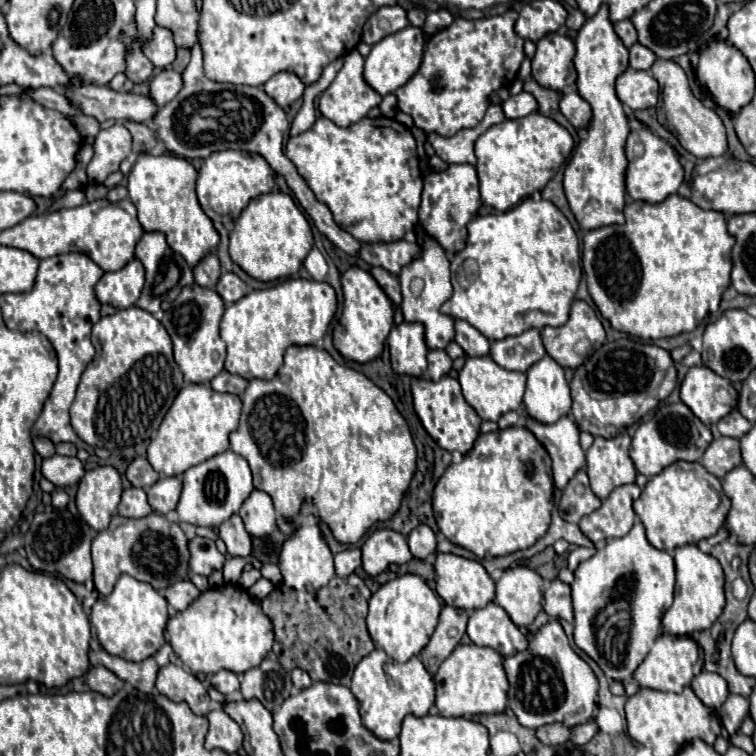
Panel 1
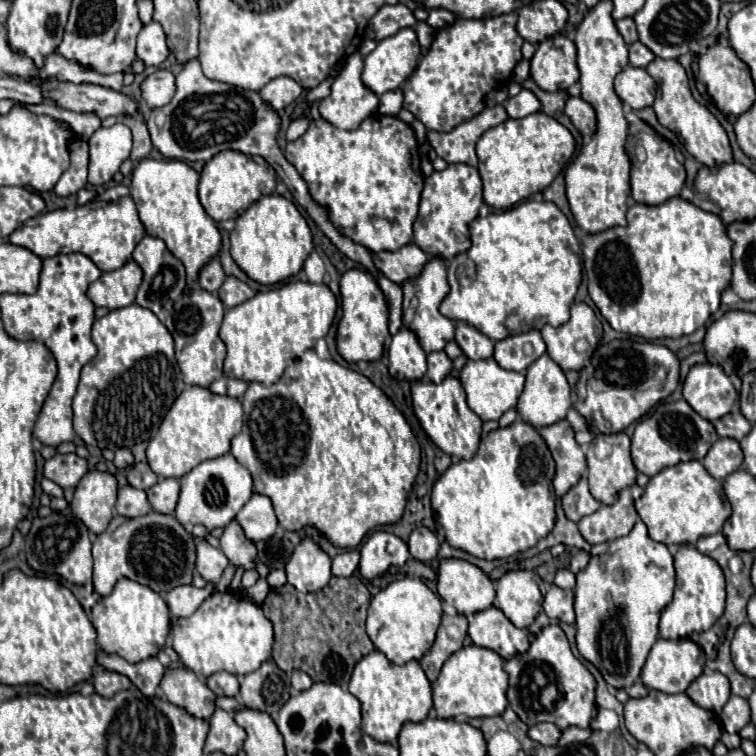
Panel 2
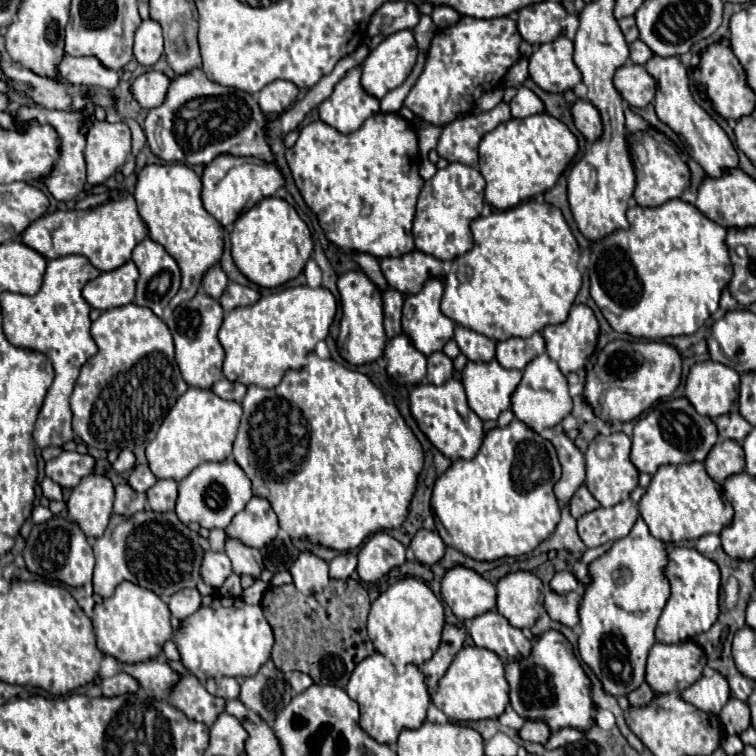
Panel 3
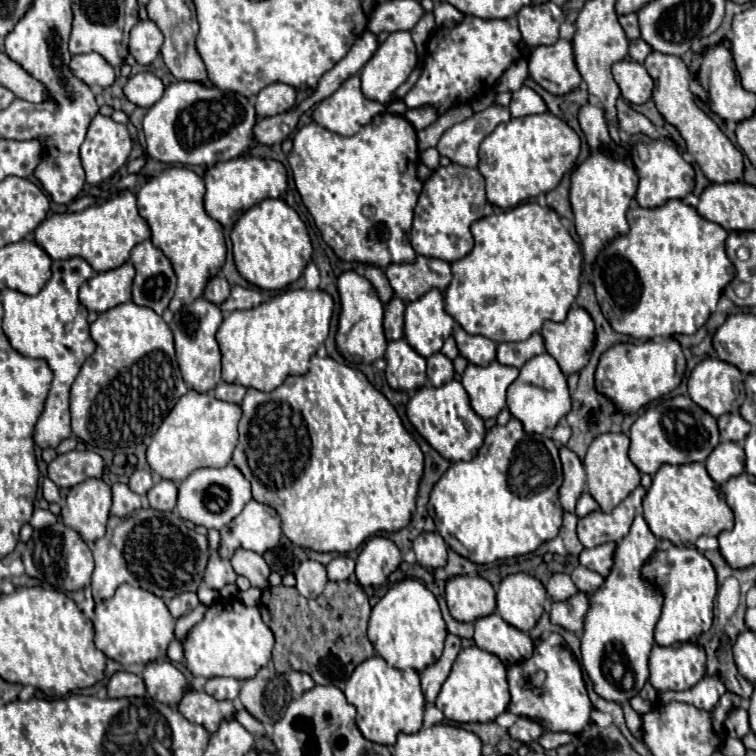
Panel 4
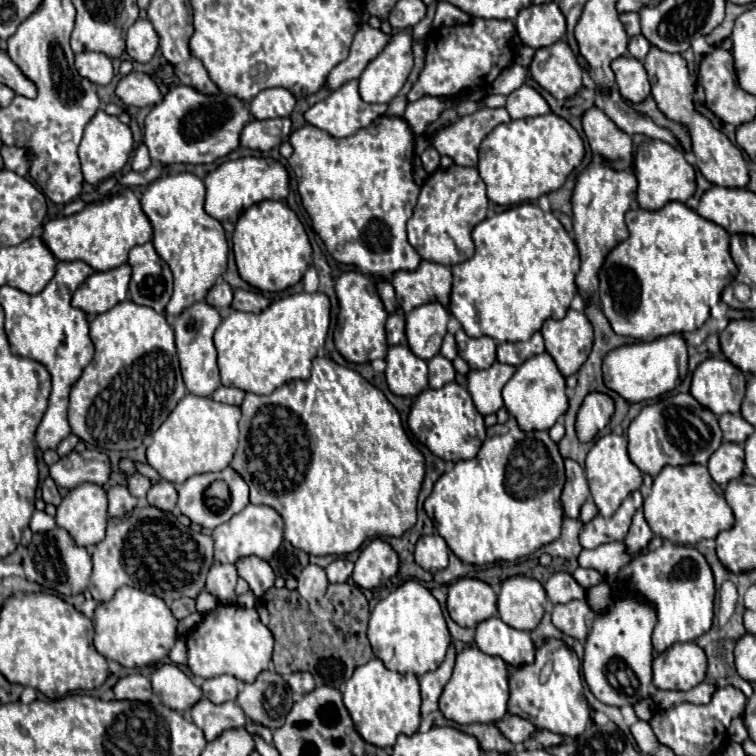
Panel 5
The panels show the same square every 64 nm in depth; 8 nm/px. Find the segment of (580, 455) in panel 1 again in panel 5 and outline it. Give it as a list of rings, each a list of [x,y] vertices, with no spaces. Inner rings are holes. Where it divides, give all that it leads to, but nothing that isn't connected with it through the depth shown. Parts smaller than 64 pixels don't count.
[[[566,458],[564,464],[566,464],[566,484],[562,490],[564,514],[578,518],[580,504],[584,504],[584,500],[588,500],[588,496],[590,496],[586,474],[584,474],[584,468],[576,460]]]

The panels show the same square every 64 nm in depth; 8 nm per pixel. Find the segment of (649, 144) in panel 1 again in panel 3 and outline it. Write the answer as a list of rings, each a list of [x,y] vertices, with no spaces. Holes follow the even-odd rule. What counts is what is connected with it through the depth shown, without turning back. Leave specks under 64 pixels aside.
[[[650,132],[637,133],[632,136],[629,149],[634,164],[634,174],[636,174],[634,200],[640,206],[660,206],[666,200],[680,198],[682,190],[690,186],[690,170],[686,162],[682,162],[677,148],[662,133],[659,138]]]

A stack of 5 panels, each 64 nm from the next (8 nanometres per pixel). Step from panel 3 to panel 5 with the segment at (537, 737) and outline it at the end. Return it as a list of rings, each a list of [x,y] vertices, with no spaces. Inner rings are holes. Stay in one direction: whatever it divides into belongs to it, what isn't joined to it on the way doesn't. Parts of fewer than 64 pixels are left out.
[[[510,716],[508,720],[502,720],[496,724],[500,728],[500,732],[510,740],[514,742],[516,746],[526,742],[534,732],[536,732],[536,726],[530,722],[530,720],[524,720],[520,716]]]

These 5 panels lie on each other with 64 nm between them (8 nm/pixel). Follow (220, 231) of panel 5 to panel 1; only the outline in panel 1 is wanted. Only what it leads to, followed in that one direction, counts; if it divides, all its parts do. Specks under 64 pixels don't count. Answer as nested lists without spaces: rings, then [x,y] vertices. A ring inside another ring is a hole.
[[[140,152],[136,164],[128,174],[128,194],[138,208],[138,220],[146,232],[158,230],[166,234],[168,246],[182,254],[190,268],[198,264],[212,248],[216,248],[220,236],[212,226],[212,220],[204,214],[196,198],[196,168],[190,160],[176,154],[152,156]]]

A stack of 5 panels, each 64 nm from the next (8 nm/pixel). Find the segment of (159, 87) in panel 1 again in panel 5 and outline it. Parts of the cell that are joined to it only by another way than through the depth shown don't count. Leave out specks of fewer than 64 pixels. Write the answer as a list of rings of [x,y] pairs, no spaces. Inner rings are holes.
[[[130,72],[118,82],[116,94],[122,98],[124,104],[128,106],[154,106],[162,100],[160,88],[154,82],[150,74],[140,74],[140,72]]]

